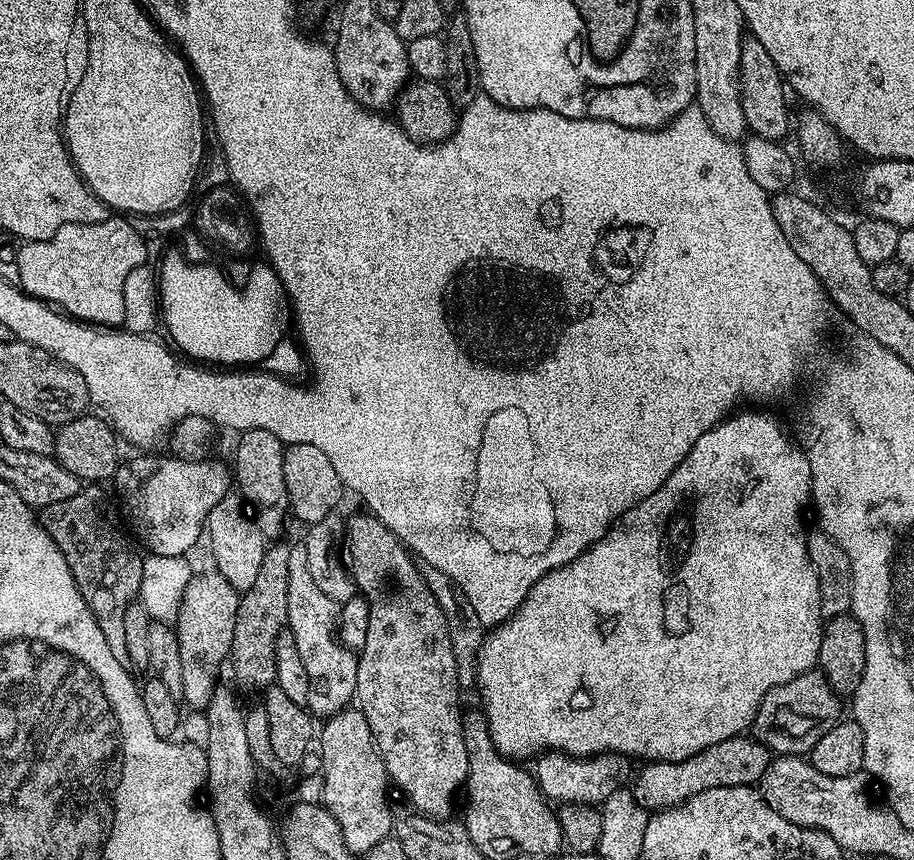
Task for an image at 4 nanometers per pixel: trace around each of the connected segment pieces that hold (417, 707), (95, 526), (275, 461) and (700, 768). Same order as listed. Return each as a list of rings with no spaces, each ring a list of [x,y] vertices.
[[[363,515],[347,517],[342,545],[344,567],[370,610],[365,646],[358,652],[356,661],[358,678],[354,700],[376,739],[376,748],[388,771],[389,781],[408,795],[407,803],[420,815],[444,818],[452,808],[456,791],[459,788],[461,791],[468,779],[464,721],[462,708],[459,708],[462,689],[450,630],[446,626],[444,611],[425,582],[423,571],[419,567],[416,569],[409,551],[378,517]]]
[[[81,487],[74,498],[39,509],[38,519],[44,525],[46,534],[54,538],[58,550],[62,550],[62,558],[66,558],[66,566],[70,566],[70,574],[74,574],[74,582],[98,622],[98,630],[102,630],[110,650],[114,650],[114,658],[127,665],[126,610],[130,598],[140,595],[144,562],[141,553],[136,553],[131,542],[124,537],[116,521],[116,512],[107,494],[100,488],[103,487]]]
[[[250,430],[239,433],[236,444],[236,468],[234,464],[234,484],[256,513],[256,521],[265,541],[276,542],[284,532],[284,519],[289,519],[286,482],[282,474],[285,444],[270,430]]]
[[[739,734],[734,738],[726,738],[726,742],[718,742],[698,754],[694,754],[685,760],[678,762],[666,762],[654,760],[643,765],[640,777],[634,785],[636,799],[648,810],[661,808],[674,808],[684,800],[688,800],[694,794],[702,794],[702,790],[714,790],[722,786],[756,786],[764,779],[770,763],[770,753],[764,745],[758,743],[751,735]]]

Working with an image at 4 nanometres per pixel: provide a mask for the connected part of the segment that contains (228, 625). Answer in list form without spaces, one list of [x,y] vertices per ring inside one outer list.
[[[209,570],[205,576],[193,575],[182,594],[180,609],[174,621],[174,635],[181,650],[182,700],[187,707],[189,704],[192,708],[207,709],[210,698],[217,690],[216,675],[223,664],[225,667],[232,651],[234,622],[240,598],[241,593],[215,570]]]

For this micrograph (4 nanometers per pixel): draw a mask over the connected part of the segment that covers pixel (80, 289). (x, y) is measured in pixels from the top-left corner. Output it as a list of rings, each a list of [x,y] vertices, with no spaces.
[[[109,218],[102,222],[94,222],[93,224],[63,224],[56,233],[53,234],[49,240],[41,240],[39,242],[24,242],[19,245],[20,253],[14,256],[14,261],[17,266],[19,279],[19,287],[23,288],[28,293],[29,297],[37,300],[46,300],[49,304],[55,306],[57,309],[63,310],[67,315],[75,318],[76,310],[72,308],[72,300],[82,294],[82,298],[86,296],[86,302],[88,300],[88,294],[86,292],[98,292],[98,294],[104,294],[104,292],[118,292],[122,294],[122,282],[126,282],[127,274],[122,274],[120,280],[114,280],[110,274],[114,274],[114,264],[110,262],[110,248],[116,250],[116,238],[114,236],[120,236],[116,232],[126,232],[126,236],[141,236],[142,232],[133,221],[128,218]]]

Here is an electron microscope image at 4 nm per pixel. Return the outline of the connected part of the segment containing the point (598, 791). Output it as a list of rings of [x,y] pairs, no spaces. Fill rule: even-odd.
[[[547,751],[535,757],[534,775],[536,785],[549,801],[560,804],[591,804],[600,806],[610,794],[618,791],[625,783],[625,757],[618,752],[600,752],[596,756],[577,758],[565,752]]]

